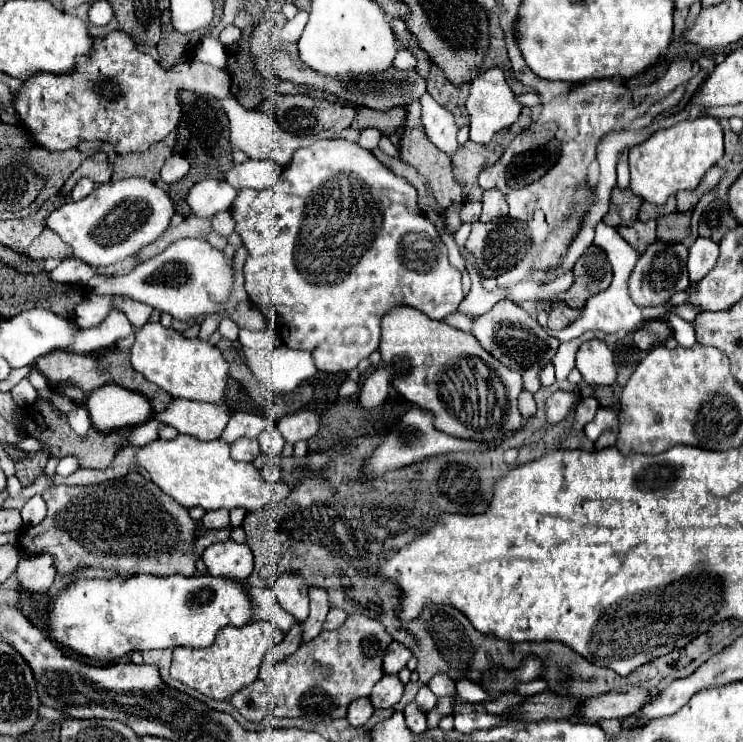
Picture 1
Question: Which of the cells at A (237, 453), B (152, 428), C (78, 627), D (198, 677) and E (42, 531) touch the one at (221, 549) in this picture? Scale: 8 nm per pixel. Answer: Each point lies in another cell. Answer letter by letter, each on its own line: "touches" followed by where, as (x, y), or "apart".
A: apart
B: apart
C: touches (227, 576)
D: apart
E: touches (213, 544)

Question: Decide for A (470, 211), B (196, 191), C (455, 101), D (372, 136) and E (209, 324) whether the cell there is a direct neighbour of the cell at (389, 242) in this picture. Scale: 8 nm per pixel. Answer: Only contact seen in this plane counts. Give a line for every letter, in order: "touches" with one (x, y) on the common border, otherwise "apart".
A: apart
B: touches (233, 200)
C: apart
D: touches (362, 147)
E: apart

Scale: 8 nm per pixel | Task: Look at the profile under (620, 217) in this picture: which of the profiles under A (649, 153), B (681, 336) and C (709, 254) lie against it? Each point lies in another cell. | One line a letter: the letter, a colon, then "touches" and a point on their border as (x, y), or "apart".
A: touches (634, 193)
B: apart
C: apart

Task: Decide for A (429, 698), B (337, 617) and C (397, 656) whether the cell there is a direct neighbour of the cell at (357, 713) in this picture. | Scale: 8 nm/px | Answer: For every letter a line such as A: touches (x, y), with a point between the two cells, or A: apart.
A: apart
B: apart
C: apart

